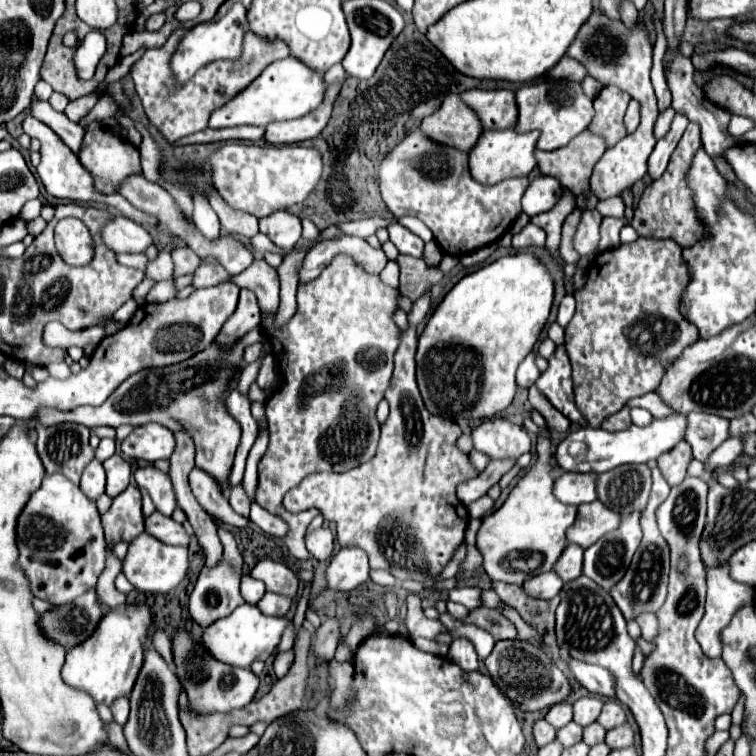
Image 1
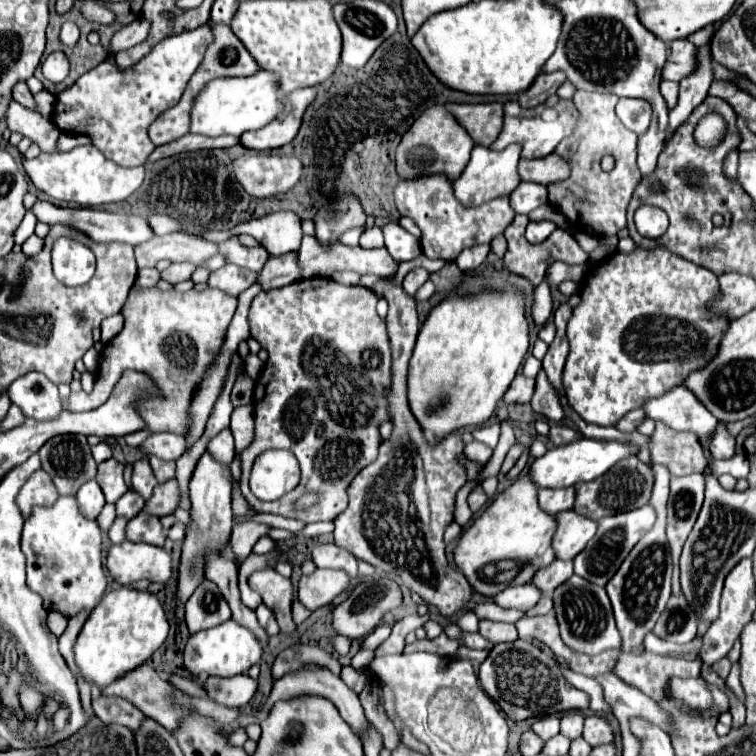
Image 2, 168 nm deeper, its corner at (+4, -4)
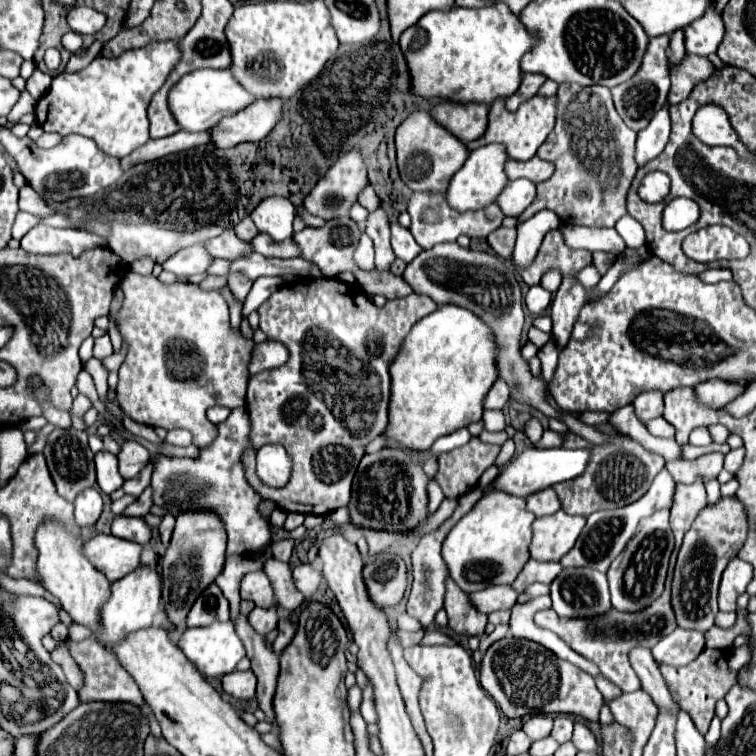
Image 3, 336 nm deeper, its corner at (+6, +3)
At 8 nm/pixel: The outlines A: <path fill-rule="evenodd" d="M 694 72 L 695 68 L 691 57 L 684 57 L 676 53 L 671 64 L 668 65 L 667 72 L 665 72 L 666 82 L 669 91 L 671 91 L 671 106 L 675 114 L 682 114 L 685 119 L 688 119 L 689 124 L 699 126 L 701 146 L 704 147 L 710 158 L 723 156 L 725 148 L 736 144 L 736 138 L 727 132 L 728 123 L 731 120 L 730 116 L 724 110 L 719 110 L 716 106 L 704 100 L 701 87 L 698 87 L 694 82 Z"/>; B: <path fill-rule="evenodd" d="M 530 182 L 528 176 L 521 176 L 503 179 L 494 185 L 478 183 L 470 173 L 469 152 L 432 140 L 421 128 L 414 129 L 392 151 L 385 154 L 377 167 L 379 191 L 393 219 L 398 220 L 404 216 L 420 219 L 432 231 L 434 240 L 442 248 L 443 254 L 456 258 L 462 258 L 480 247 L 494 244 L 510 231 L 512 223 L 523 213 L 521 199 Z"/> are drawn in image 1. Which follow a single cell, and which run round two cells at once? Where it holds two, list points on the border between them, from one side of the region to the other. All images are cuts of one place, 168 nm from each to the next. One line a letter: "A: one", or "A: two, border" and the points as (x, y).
A: one
B: one

